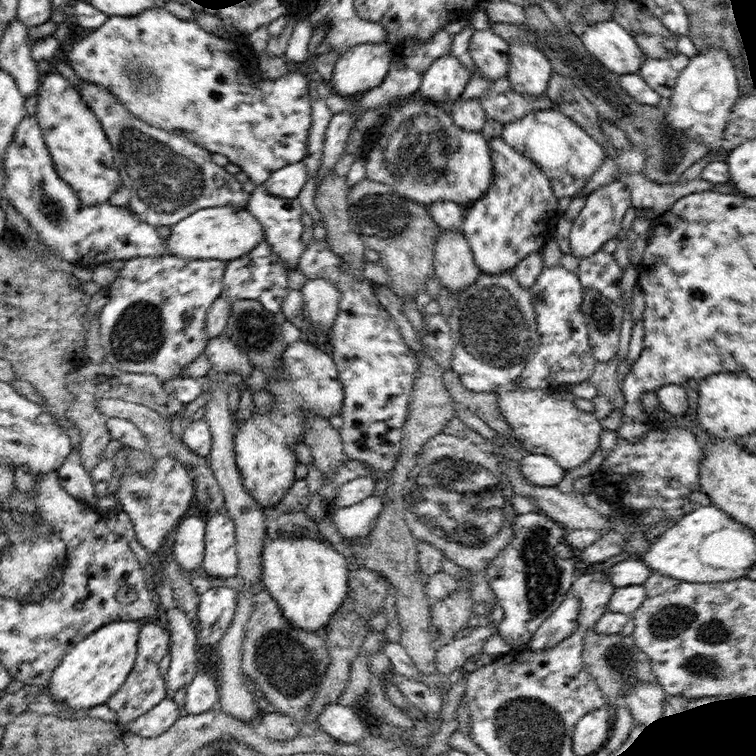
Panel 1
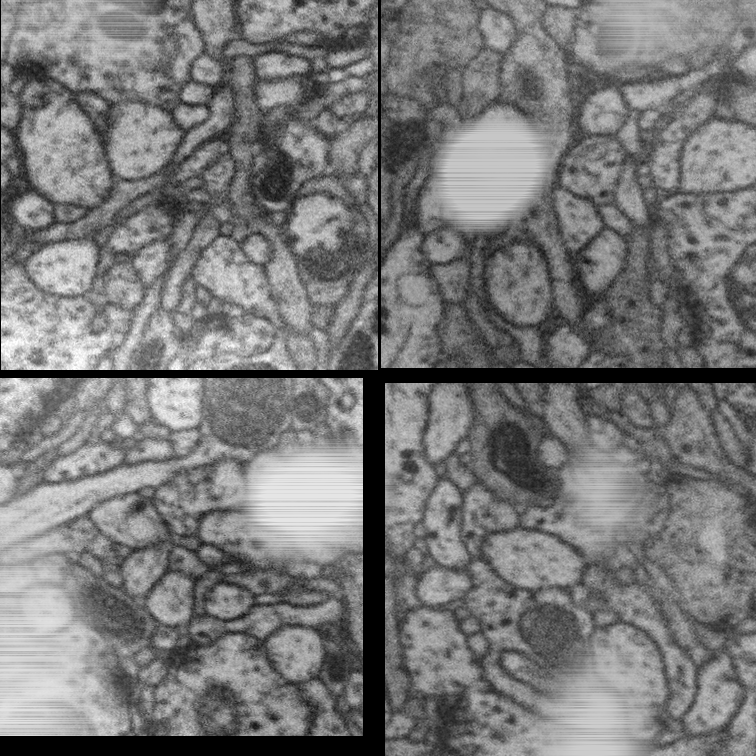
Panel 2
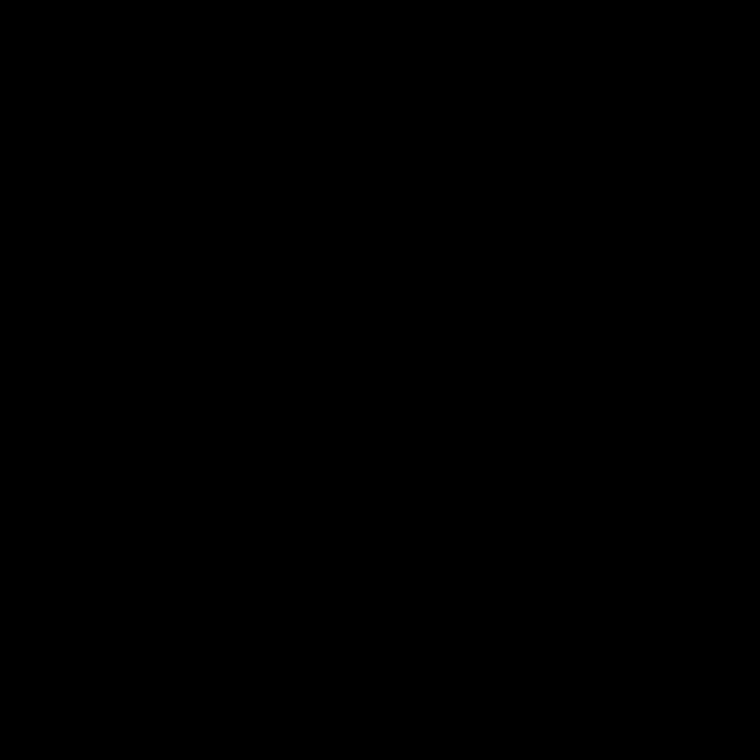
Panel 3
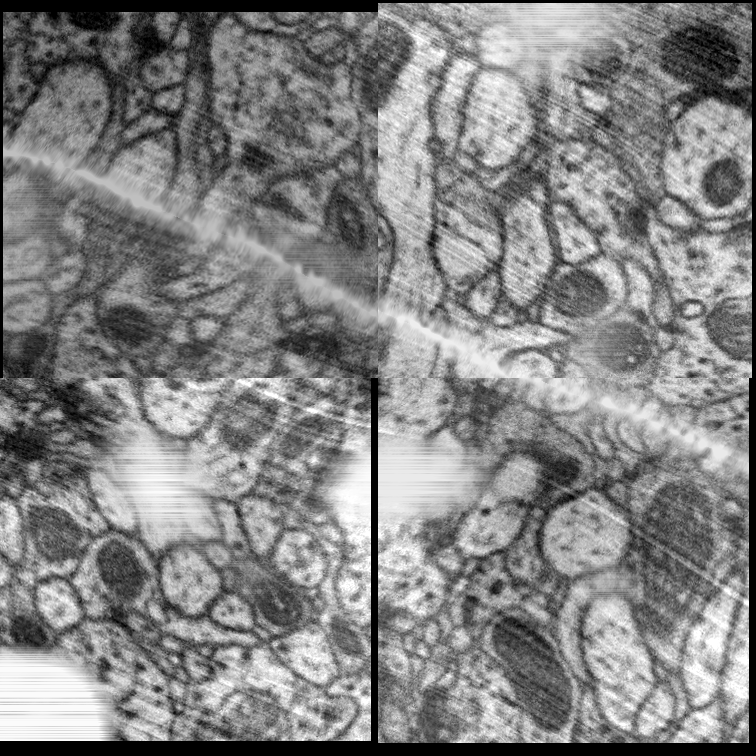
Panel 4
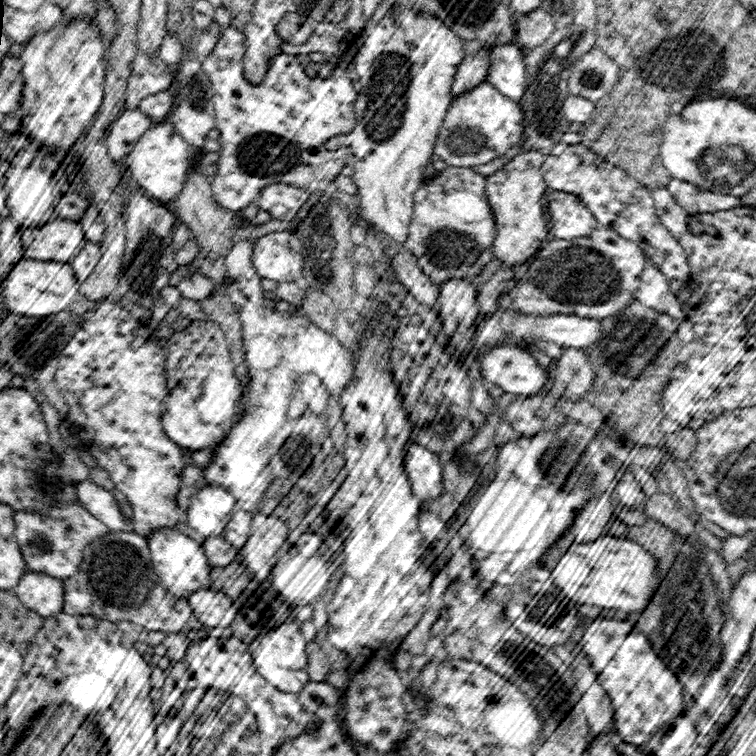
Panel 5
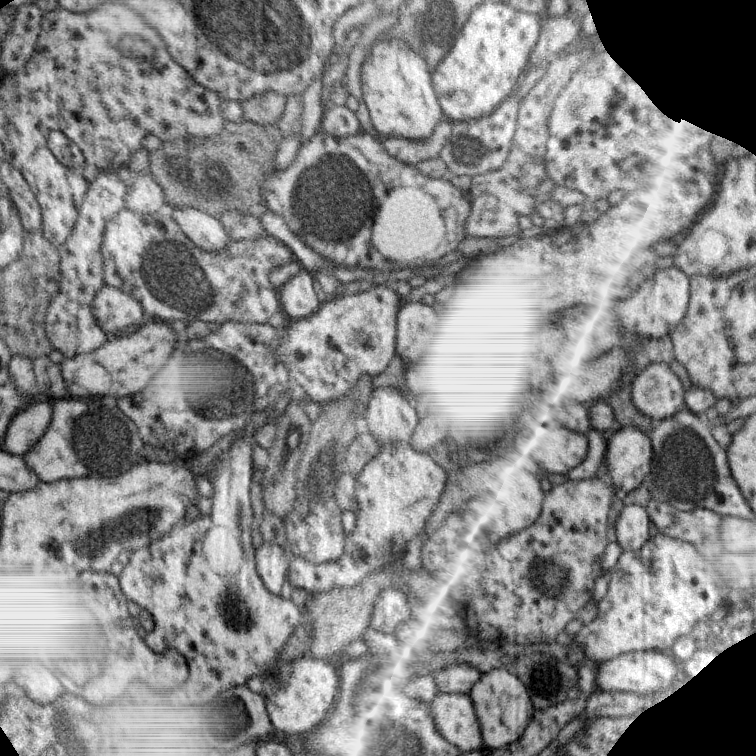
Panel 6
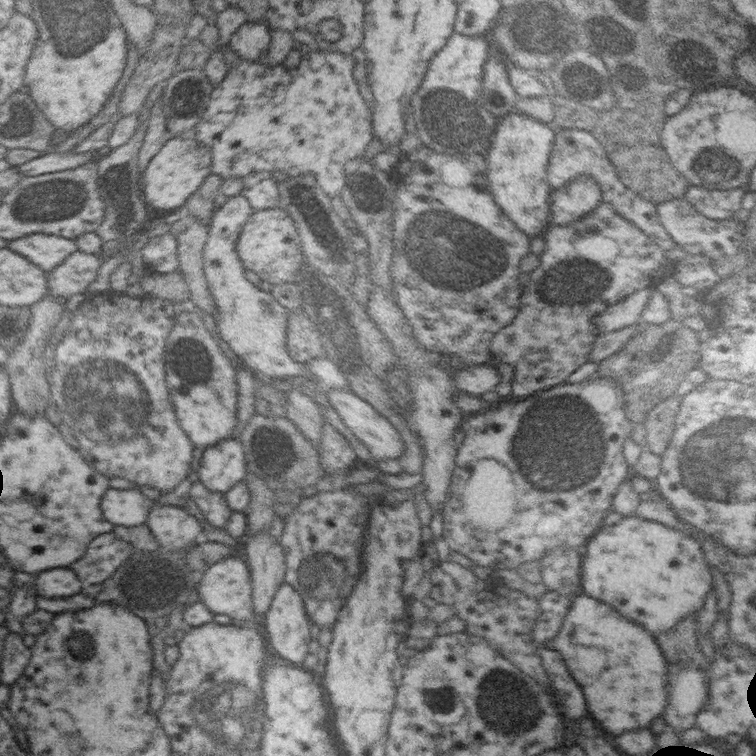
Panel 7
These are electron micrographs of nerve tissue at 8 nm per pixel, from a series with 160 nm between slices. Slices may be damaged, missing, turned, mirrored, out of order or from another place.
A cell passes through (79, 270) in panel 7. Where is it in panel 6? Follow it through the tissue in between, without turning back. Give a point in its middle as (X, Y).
(453, 677)

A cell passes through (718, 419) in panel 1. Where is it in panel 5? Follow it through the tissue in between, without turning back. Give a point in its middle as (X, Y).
(35, 289)

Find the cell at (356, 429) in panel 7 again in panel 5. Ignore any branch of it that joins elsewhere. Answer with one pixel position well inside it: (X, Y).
(423, 469)

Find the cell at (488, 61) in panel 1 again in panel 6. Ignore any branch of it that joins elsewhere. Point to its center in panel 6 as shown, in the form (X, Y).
(628, 452)

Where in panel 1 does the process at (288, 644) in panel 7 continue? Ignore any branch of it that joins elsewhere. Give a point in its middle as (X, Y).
(362, 68)

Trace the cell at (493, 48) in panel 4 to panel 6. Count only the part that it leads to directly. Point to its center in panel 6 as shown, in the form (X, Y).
(26, 426)

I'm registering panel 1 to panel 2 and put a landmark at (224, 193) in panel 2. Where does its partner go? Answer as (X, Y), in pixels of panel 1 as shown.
(595, 513)

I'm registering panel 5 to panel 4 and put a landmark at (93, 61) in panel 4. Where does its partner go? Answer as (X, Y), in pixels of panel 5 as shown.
(80, 53)

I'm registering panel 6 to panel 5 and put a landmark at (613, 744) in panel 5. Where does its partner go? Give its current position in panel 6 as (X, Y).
(550, 28)

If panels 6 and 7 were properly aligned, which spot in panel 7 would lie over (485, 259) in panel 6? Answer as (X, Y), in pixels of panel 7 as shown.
(421, 548)

